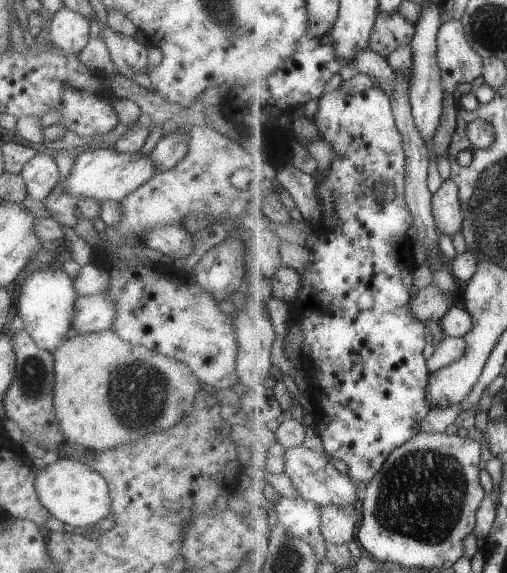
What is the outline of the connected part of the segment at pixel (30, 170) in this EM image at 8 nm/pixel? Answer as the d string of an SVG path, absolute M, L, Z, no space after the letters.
M42 149L24 163L19 173L25 183L27 198L36 201L43 202L58 183L58 169L53 155Z

